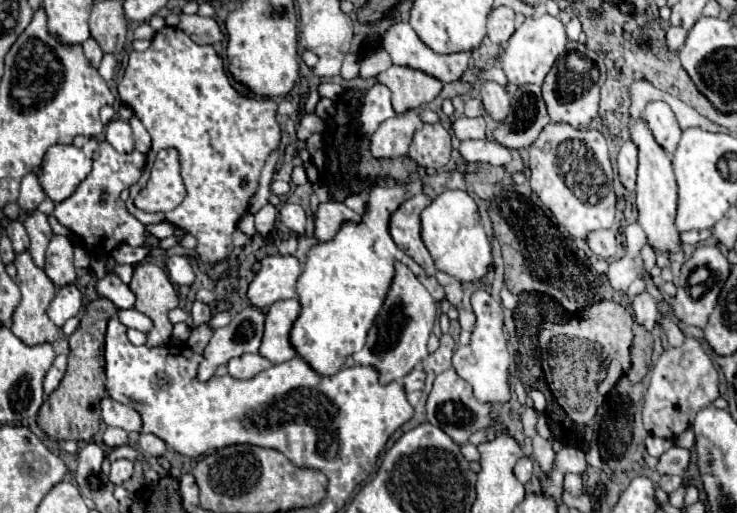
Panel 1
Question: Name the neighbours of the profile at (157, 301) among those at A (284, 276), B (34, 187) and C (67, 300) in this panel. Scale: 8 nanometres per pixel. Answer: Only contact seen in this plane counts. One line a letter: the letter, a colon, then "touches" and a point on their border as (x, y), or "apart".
A: apart
B: apart
C: apart

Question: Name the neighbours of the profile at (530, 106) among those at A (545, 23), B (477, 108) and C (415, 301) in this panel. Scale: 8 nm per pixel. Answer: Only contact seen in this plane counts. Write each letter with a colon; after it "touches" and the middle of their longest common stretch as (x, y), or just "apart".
A: touches (527, 83)
B: apart
C: apart

